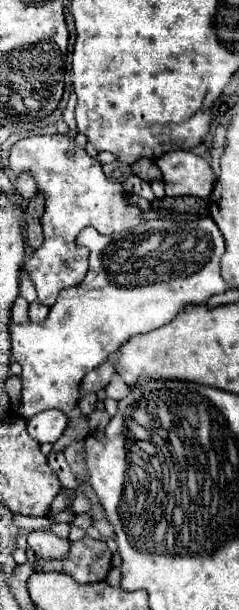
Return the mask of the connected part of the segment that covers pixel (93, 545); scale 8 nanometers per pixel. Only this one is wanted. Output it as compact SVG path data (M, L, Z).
M89 536L75 542L69 556L61 560L41 560L37 558L37 570L41 568L57 568L61 572L69 572L79 584L101 582L105 580L111 568L111 550L103 540L91 540Z

